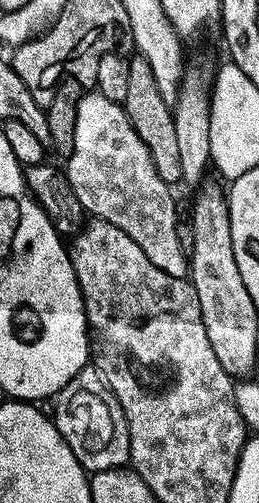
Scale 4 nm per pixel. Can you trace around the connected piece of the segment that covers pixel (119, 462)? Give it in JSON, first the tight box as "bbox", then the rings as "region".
{"bbox":[55,367,131,475],"region":[[[87,367],[55,398],[57,417],[55,424],[63,439],[75,451],[75,459],[84,467],[86,473],[92,475],[123,469],[130,464],[131,435],[127,427],[127,419],[123,415],[123,407],[119,399],[109,389],[109,384],[101,378],[98,369]]]}

